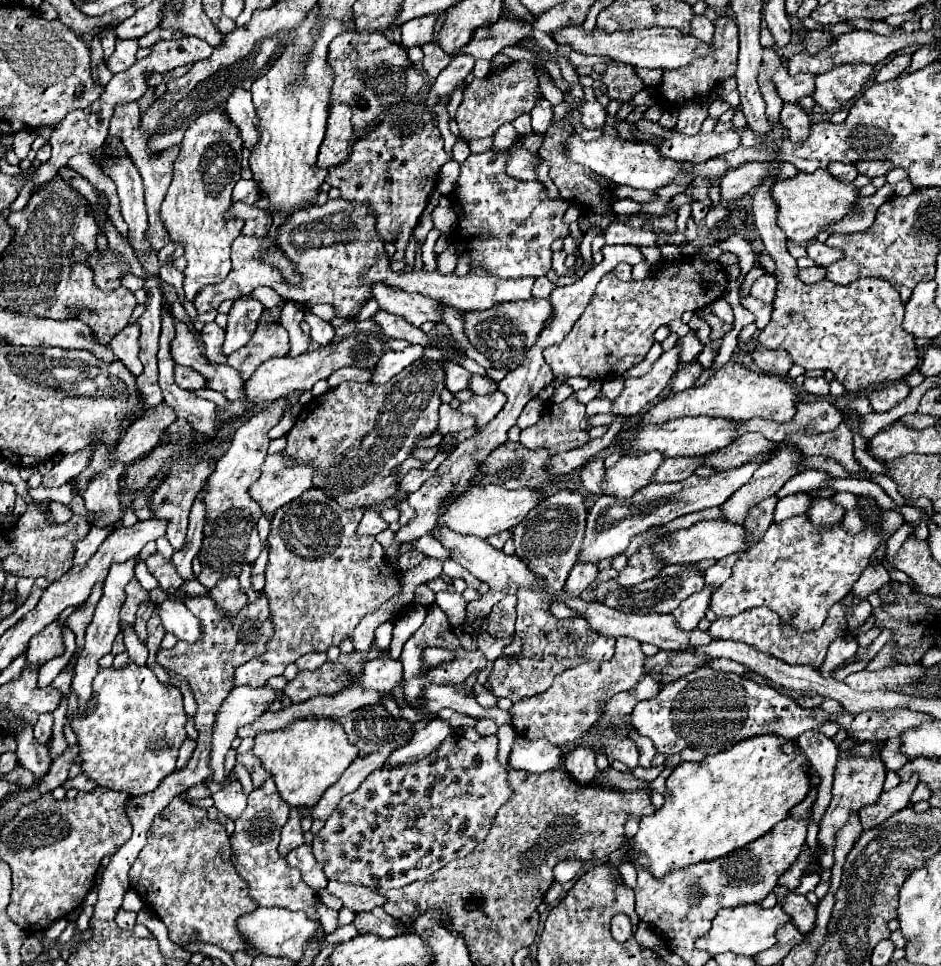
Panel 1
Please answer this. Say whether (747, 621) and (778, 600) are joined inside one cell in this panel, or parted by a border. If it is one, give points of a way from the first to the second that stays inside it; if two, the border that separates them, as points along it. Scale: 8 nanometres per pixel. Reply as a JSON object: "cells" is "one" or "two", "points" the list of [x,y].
{"cells":"two","points":[[718,617],[734,617],[753,607],[768,607],[777,612],[778,616],[781,616],[785,623],[797,628],[798,632],[803,632]]}

